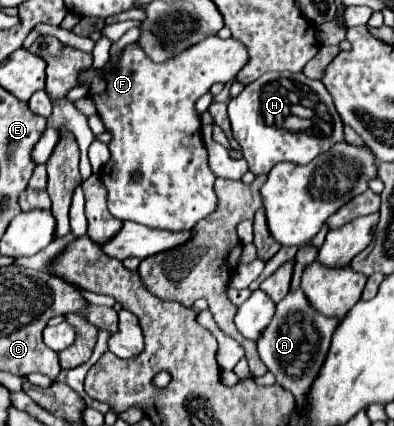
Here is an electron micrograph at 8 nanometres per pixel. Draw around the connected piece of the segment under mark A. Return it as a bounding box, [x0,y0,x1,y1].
[257,290,339,402]

